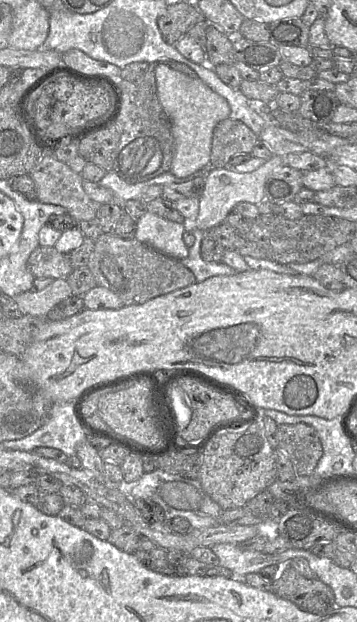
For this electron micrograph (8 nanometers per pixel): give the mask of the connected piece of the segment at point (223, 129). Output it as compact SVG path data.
M227 118L213 131L210 168L230 167L230 161L240 154L251 153L259 136L245 123Z

